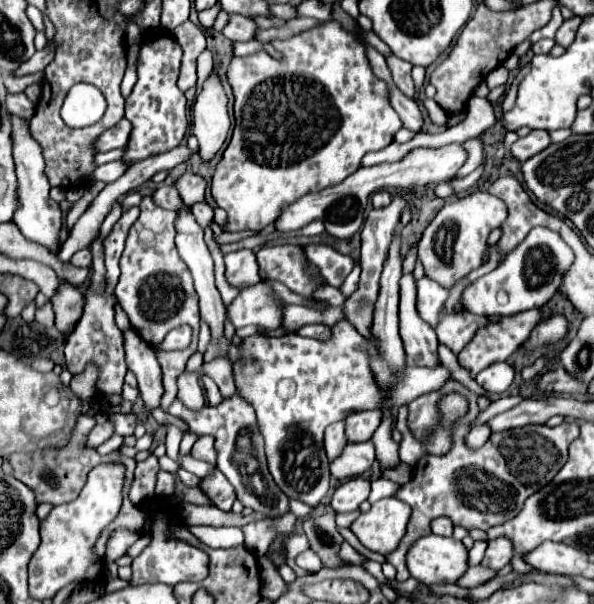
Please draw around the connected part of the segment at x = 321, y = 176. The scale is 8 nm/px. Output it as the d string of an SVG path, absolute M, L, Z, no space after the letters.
M330 20L330 22L326 22L318 28L296 34L290 40L284 40L284 42L274 40L272 46L282 54L282 60L276 60L266 52L256 52L252 56L232 58L230 68L228 68L228 82L230 82L230 86L234 90L234 98L236 98L234 100L236 126L234 126L232 140L228 144L228 148L224 150L222 160L216 164L216 172L214 172L214 178L212 178L212 198L216 200L216 204L220 208L224 208L228 212L228 224L226 224L228 232L266 228L270 222L274 222L282 214L282 208L294 204L298 198L302 198L310 192L318 192L326 186L334 186L336 182L342 182L344 178L354 174L360 168L360 160L366 152L386 148L388 144L392 144L396 132L402 128L402 122L400 122L398 114L394 114L394 110L390 110L390 102L386 102L386 84L378 82L378 78L374 78L374 74L370 70L370 62L366 62L364 46L350 32L346 32L342 26L338 26L338 22Z

